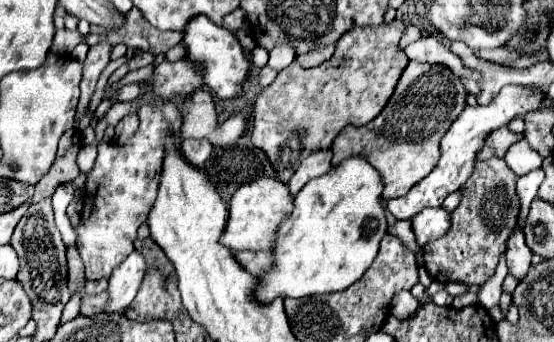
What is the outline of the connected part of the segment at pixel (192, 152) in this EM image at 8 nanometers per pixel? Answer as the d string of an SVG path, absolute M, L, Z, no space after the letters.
M184 139L180 149L182 149L182 155L188 161L192 161L192 165L196 167L204 167L206 159L212 153L212 145L208 139Z

